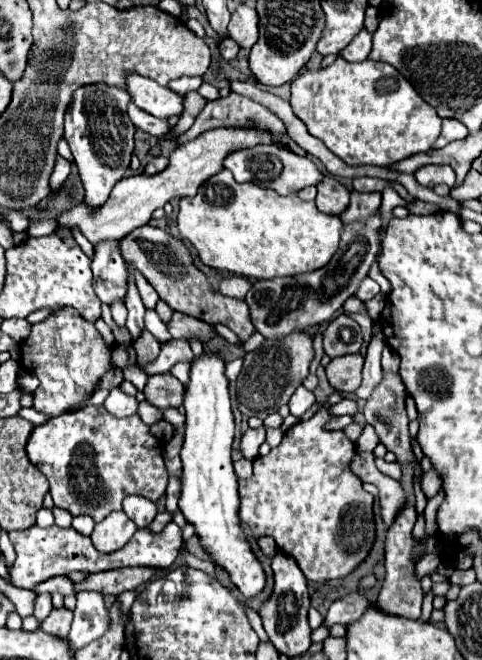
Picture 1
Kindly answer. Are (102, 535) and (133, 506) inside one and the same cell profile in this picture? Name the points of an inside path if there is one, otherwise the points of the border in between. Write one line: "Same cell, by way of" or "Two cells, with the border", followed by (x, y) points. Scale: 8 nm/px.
Two cells, with the border (122, 510), (125, 511), (125, 513), (130, 517), (130, 520), (133, 520), (137, 524), (138, 528)

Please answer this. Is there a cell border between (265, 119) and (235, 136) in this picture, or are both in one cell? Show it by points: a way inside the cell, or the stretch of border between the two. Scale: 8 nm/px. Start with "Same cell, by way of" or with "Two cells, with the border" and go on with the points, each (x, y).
Two cells, with the border (178, 146), (190, 143), (201, 133), (209, 131), (209, 129), (229, 127), (269, 129), (273, 133), (274, 138), (281, 143)

